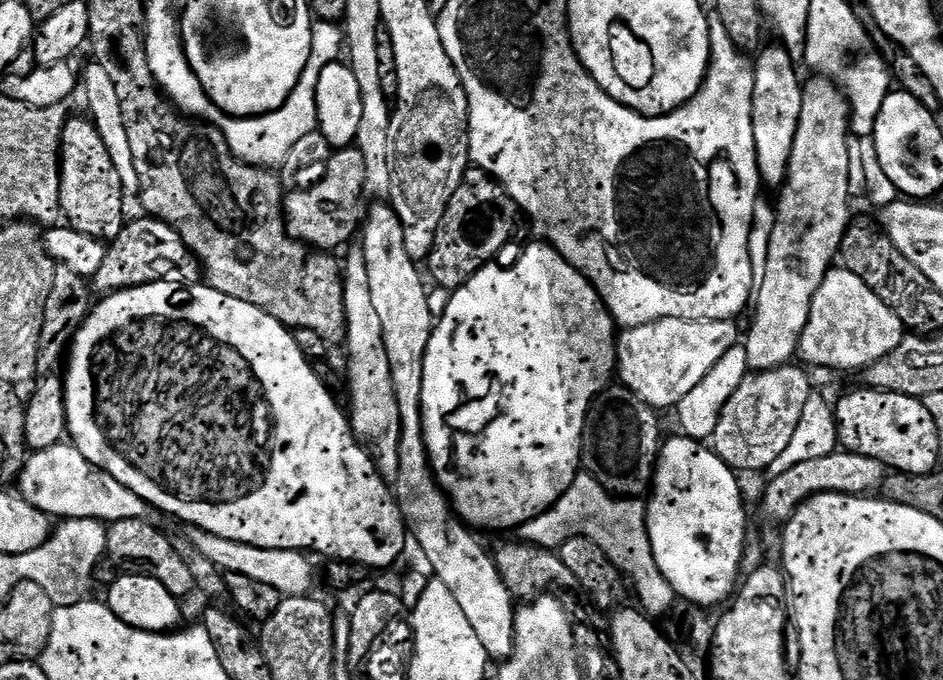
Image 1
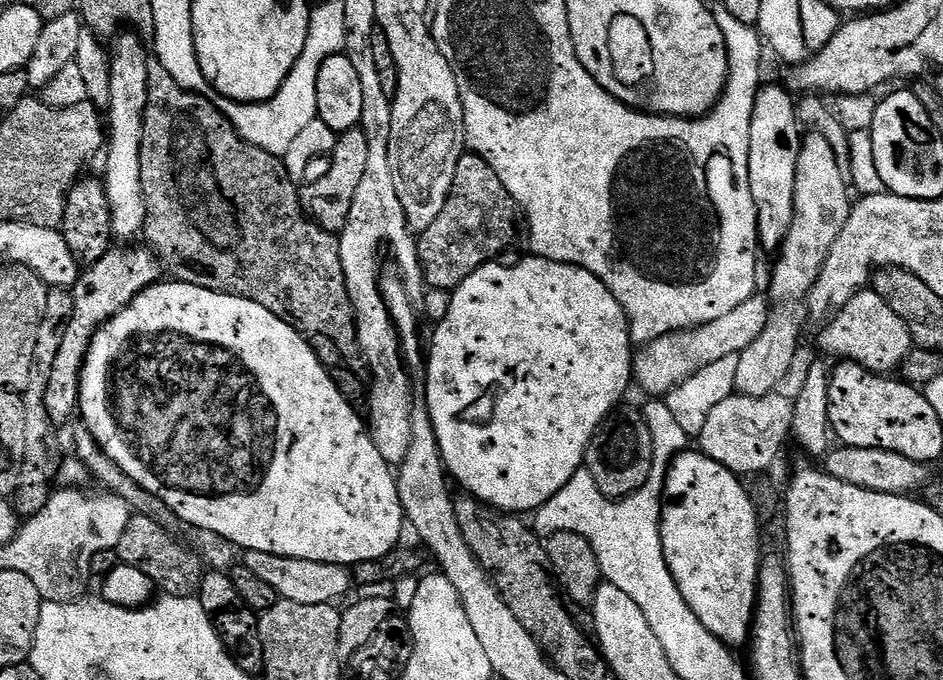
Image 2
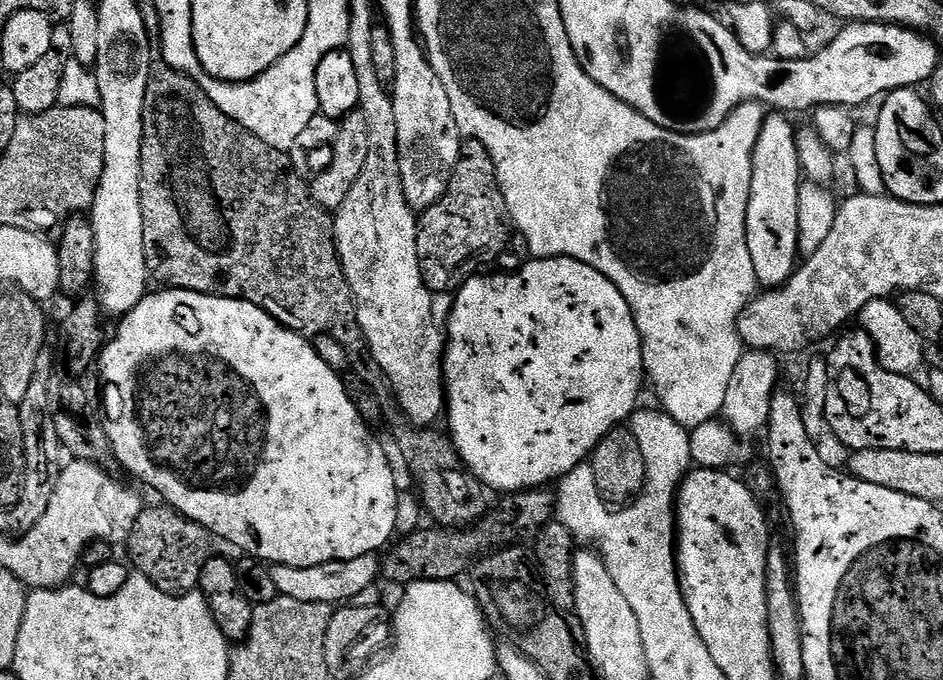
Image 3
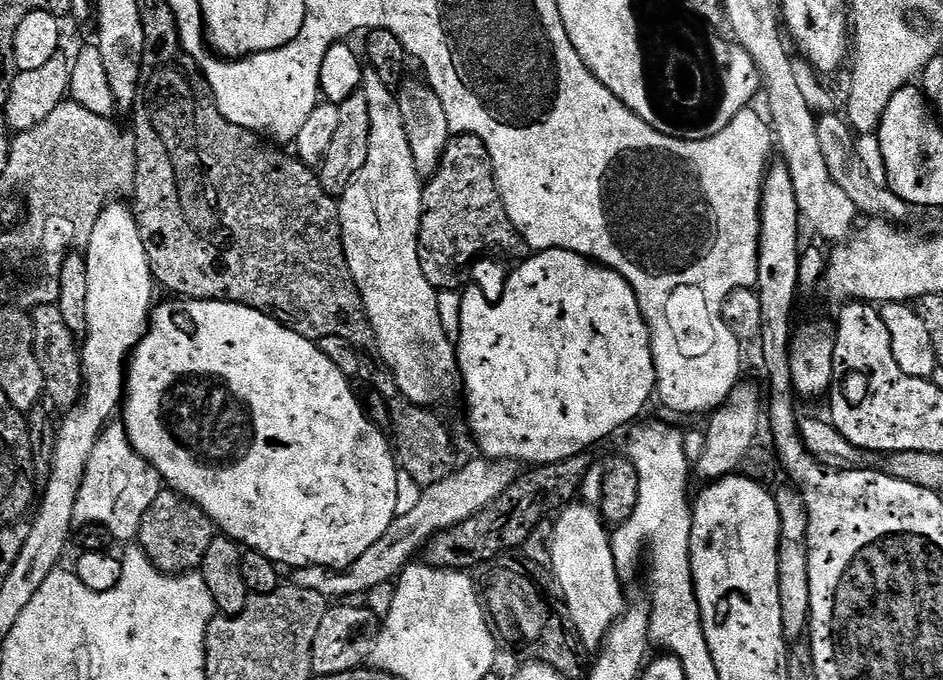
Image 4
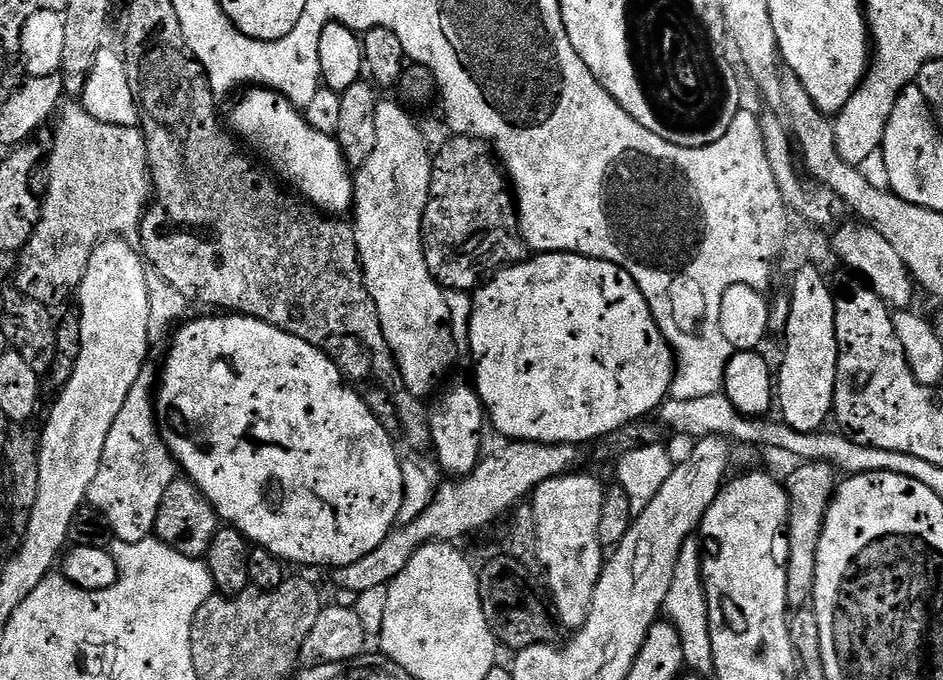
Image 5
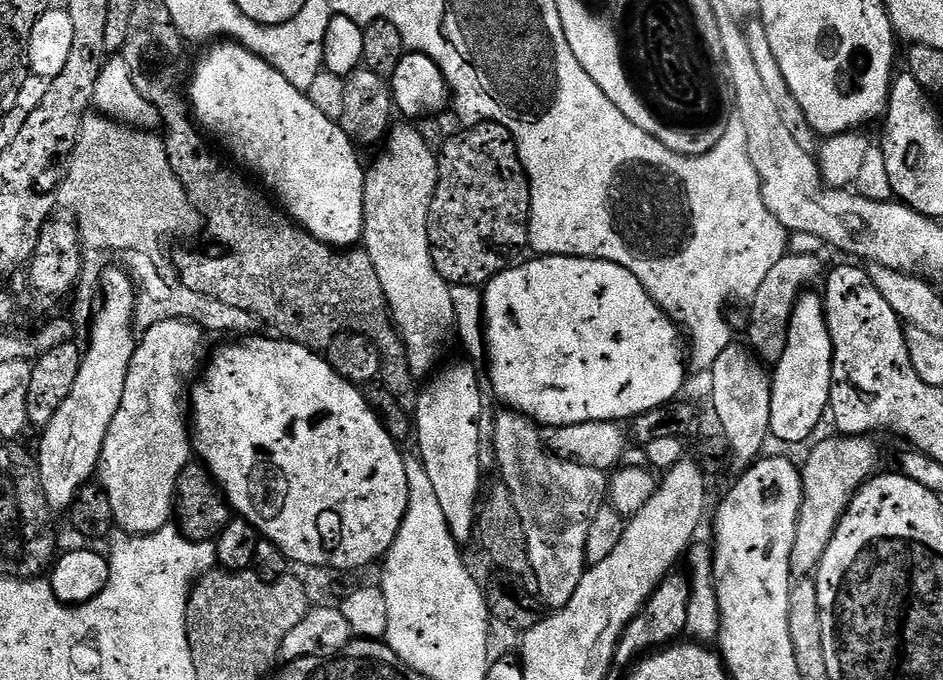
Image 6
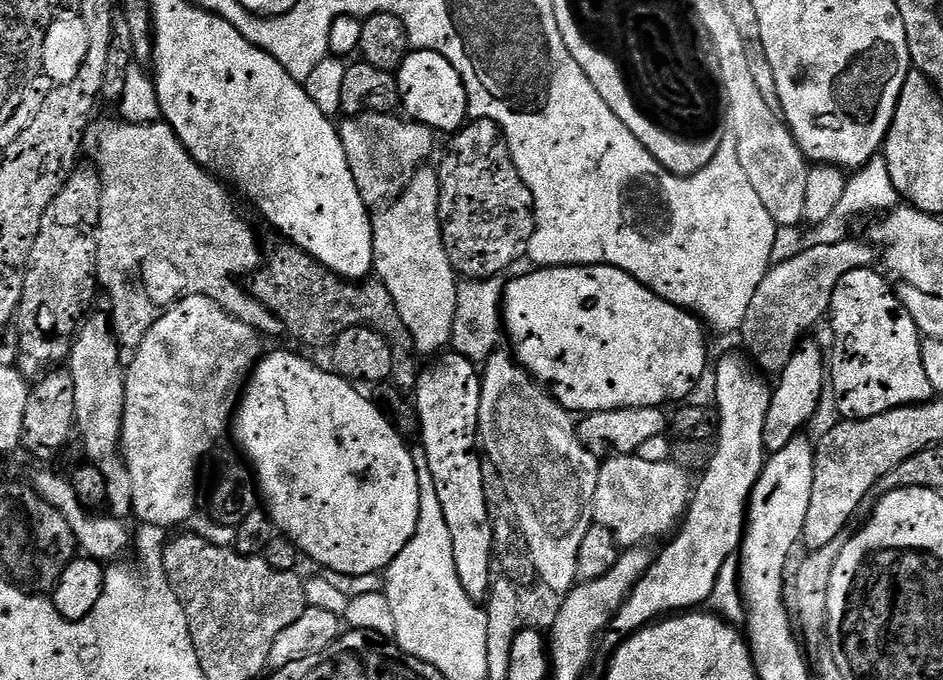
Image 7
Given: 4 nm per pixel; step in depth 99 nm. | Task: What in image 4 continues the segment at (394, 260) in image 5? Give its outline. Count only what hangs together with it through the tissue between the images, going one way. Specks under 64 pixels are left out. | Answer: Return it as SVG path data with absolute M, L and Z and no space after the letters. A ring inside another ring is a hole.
M370 67L364 69L362 90L366 94L366 103L370 106L370 154L366 154L366 166L362 166L362 170L352 179L350 186L346 186L343 197L339 201L340 229L342 230L344 253L346 254L346 262L350 266L350 274L360 291L368 320L372 323L372 329L376 335L376 345L380 351L380 360L394 374L394 382L398 382L398 390L402 390L402 394L406 394L406 398L410 398L410 402L414 402L423 408L432 408L437 406L436 404L442 403L455 388L457 391L461 379L460 364L456 361L456 345L446 334L446 330L442 330L442 318L438 318L438 298L436 297L438 289L430 286L430 282L426 282L426 274L422 274L422 262L418 258L420 216L424 212L424 184L414 166L414 154L410 151L410 141L406 139L406 122L402 122L402 110L400 109L397 93L388 88L386 82L382 82L382 78L378 78L376 71Z

